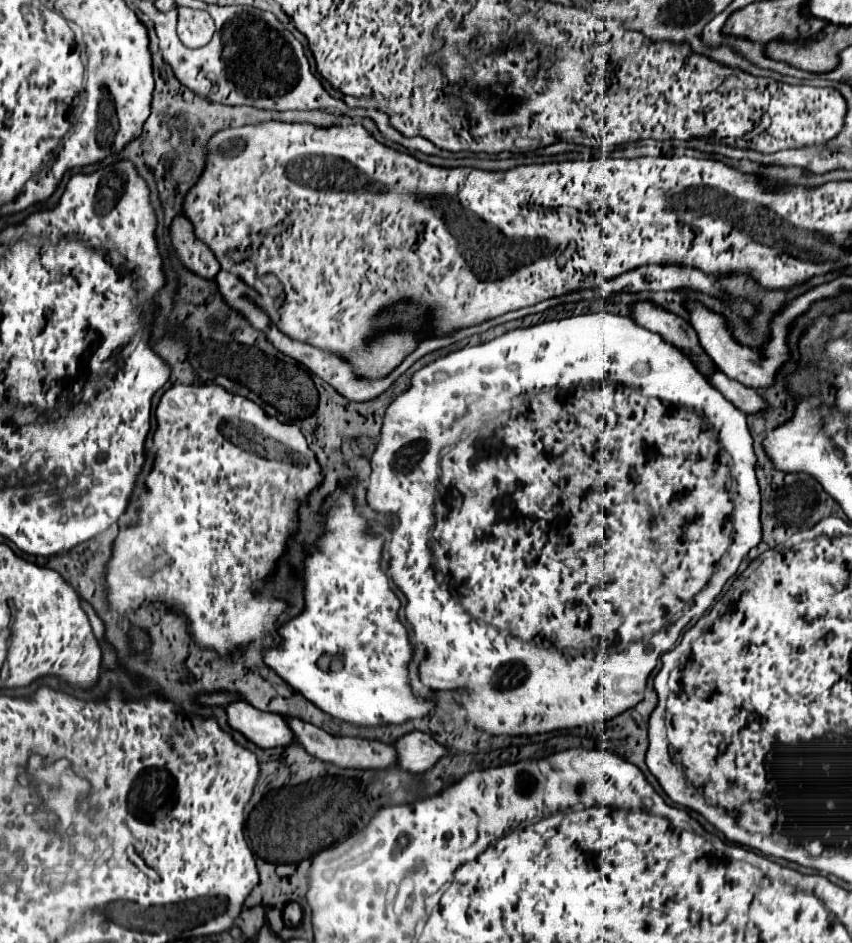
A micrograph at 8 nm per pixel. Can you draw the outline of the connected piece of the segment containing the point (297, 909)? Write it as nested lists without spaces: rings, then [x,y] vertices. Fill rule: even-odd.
[[[287,903],[287,907],[285,907],[285,911],[283,911],[283,917],[285,917],[285,921],[289,923],[289,925],[293,925],[293,927],[297,927],[297,925],[301,925],[301,919],[303,919],[303,909],[301,909],[301,905],[299,903]]]

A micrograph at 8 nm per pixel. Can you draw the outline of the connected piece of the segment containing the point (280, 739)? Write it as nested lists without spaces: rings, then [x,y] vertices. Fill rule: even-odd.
[[[233,701],[227,705],[229,725],[241,731],[257,747],[287,747],[295,743],[293,731],[287,719],[277,713],[263,713],[245,701]]]

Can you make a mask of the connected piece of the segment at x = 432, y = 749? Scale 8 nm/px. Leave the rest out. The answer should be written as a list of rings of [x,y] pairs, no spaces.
[[[413,731],[401,737],[395,743],[395,749],[401,769],[407,769],[411,773],[423,773],[427,769],[433,769],[433,765],[437,765],[439,759],[451,753],[449,747],[437,743],[429,733],[421,731]]]

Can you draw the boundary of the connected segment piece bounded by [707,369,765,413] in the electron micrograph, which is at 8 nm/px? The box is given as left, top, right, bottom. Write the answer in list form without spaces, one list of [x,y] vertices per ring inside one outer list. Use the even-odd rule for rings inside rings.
[[[713,369],[713,375],[707,375],[707,381],[719,389],[735,407],[739,407],[743,413],[755,413],[759,409],[765,409],[765,403],[761,401],[759,393],[755,389],[749,389],[727,375],[723,375],[719,369]]]

